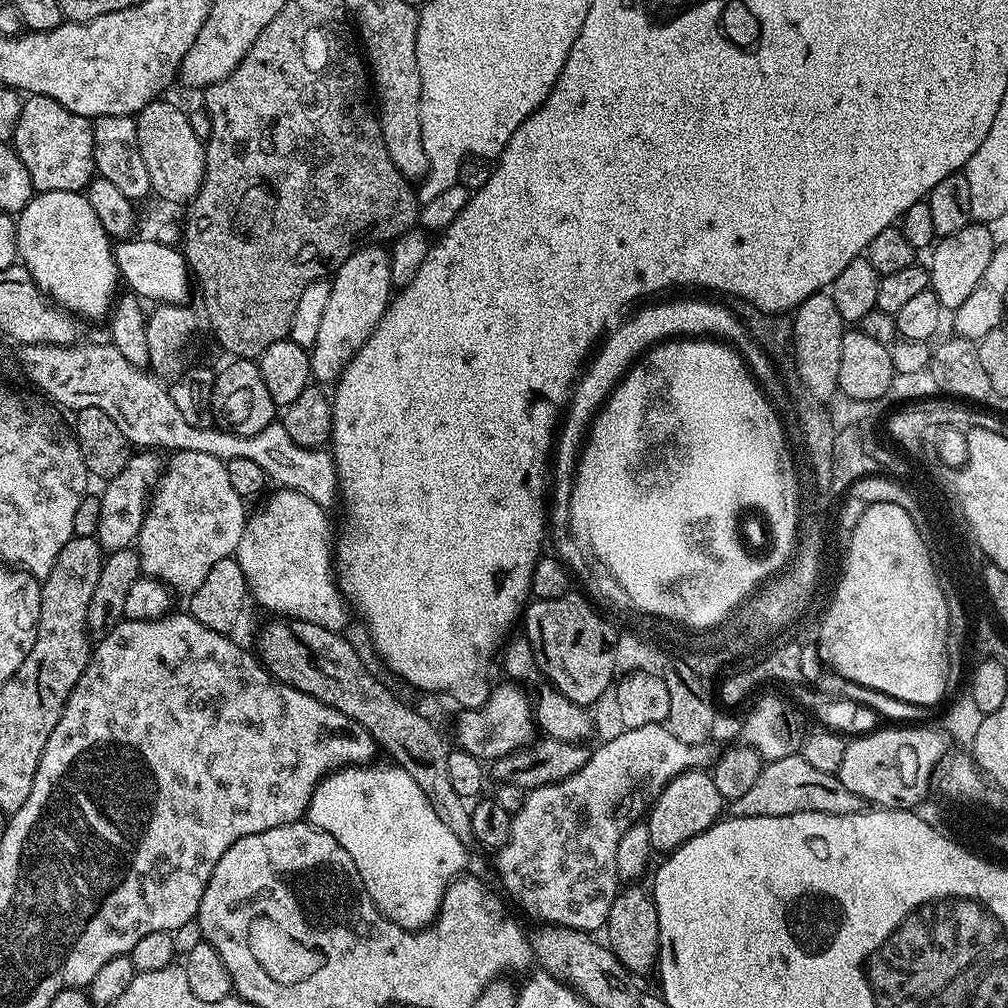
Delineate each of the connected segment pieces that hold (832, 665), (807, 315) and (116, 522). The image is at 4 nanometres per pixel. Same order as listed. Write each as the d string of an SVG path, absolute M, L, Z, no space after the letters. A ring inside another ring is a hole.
M878 502L877 504L867 505L863 511L856 517L856 525L848 542L844 580L836 587L837 593L833 596L836 599L835 605L830 606L830 610L825 612L819 621L820 633L814 637L815 646L820 652L820 657L825 665L845 682L872 688L895 699L905 700L906 703L934 706L943 698L944 691L948 688L950 675L946 654L947 606L944 601L942 586L939 584L939 578L936 576L935 566L932 564L931 555L927 550L927 546L923 544L919 531L915 529L914 522L911 521L912 512L909 509L902 507L902 505L894 506L890 502Z
M816 292L795 309L792 318L792 346L796 362L797 379L803 383L807 395L814 398L830 398L839 389L838 367L841 361L842 338L846 321L834 305L831 293Z
M150 450L133 453L126 469L105 483L105 490L100 494L98 530L95 535L105 553L117 552L135 543L145 520L147 503L162 474L162 462L159 462L157 456Z

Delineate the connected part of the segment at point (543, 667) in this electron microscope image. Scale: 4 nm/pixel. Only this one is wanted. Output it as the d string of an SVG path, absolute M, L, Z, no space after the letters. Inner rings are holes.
M574 594L554 598L553 600L533 599L527 605L526 611L522 616L524 624L523 635L529 642L533 650L533 658L536 659L536 667L539 668L539 675L548 679L545 680L552 688L556 689L566 697L571 703L581 706L589 706L602 694L606 686L612 682L608 678L608 673L616 671L612 667L612 653L615 644L616 632L609 631L601 624L592 613L576 599Z

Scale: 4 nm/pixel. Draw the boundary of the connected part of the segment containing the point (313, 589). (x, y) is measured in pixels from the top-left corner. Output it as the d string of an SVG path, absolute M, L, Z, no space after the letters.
M278 488L274 492L266 504L245 521L234 553L234 559L242 566L249 595L264 609L274 612L273 615L311 622L316 626L325 627L326 630L341 633L346 630L344 628L352 614L347 597L340 591L339 583L332 575L334 548L327 511L302 492L288 488Z

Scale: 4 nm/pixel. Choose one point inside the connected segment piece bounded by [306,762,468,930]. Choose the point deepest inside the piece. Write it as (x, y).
(406, 857)

